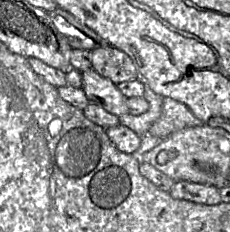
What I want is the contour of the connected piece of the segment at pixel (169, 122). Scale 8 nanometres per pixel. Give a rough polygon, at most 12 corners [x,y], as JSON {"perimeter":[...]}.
{"perimeter":[[163,98],[149,132],[166,138],[186,127],[206,125],[189,108]]}

